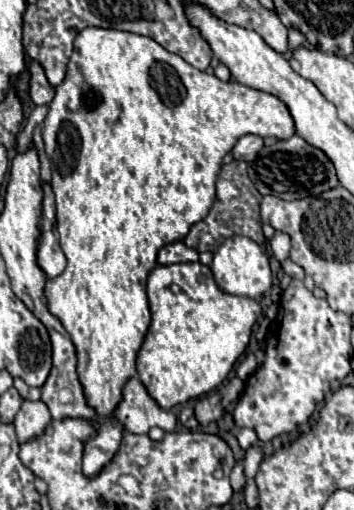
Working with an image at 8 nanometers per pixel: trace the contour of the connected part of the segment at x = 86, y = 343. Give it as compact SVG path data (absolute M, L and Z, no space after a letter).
M85 28L77 34L75 50L73 50L73 56L71 56L69 66L67 66L67 76L55 88L55 98L49 104L49 114L43 122L43 142L45 142L45 152L47 152L49 162L51 162L51 186L53 186L55 204L57 204L59 244L61 244L65 258L67 258L65 272L59 274L57 278L47 280L45 298L49 300L49 312L55 318L59 318L63 328L71 334L71 340L73 340L75 350L77 350L77 376L79 376L79 382L83 386L83 394L87 398L87 404L97 412L97 418L93 418L93 424L97 426L95 434L85 442L85 448L83 448L83 474L87 478L97 476L115 458L115 454L119 452L123 434L125 434L123 426L119 426L119 422L115 422L115 418L111 418L111 414L115 414L115 406L119 406L119 402L123 398L123 386L127 384L127 380L137 376L137 366L135 366L137 354L143 346L145 334L147 334L149 324L151 324L151 312L149 312L149 302L147 302L147 276L153 270L153 266L157 266L157 252L165 244L183 240L189 234L191 226L207 216L211 204L215 202L215 180L217 180L219 170L221 170L221 160L227 152L231 152L235 142L245 134L255 134L261 138L273 136L277 140L283 140L283 138L291 138L291 134L295 134L295 122L293 122L287 106L277 96L249 88L249 86L243 86L239 82L231 82L231 80L221 82L219 78L189 66L177 54L163 50L153 38L147 38L141 34L127 34L127 32L113 30L113 28L107 28L107 30L105 28Z

